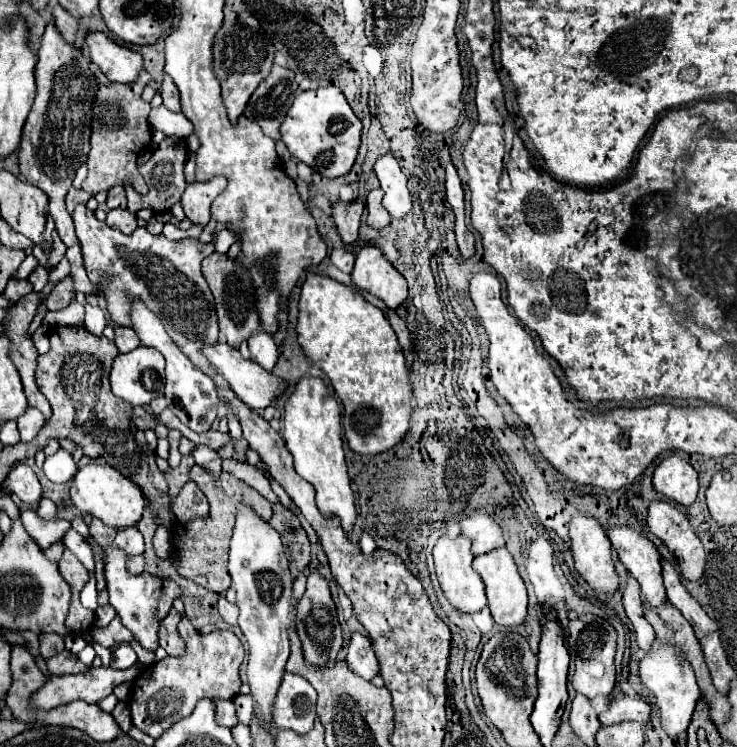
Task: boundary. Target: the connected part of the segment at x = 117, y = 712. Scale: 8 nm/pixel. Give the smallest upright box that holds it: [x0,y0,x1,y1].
[111,701,131,731]

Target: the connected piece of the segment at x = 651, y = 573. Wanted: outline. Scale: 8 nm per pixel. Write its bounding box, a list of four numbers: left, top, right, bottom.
[607,525,665,607]

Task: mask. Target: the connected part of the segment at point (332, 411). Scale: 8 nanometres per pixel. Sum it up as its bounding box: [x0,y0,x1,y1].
[281,377,355,531]

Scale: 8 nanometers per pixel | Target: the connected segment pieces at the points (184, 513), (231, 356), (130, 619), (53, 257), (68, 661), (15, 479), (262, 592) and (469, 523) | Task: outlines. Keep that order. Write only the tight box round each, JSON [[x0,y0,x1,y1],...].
[[171,479,209,523],[201,341,285,409],[103,543,181,651],[48,230,67,265],[45,651,87,675],[3,465,43,505],[229,507,295,729],[461,513,505,555]]

